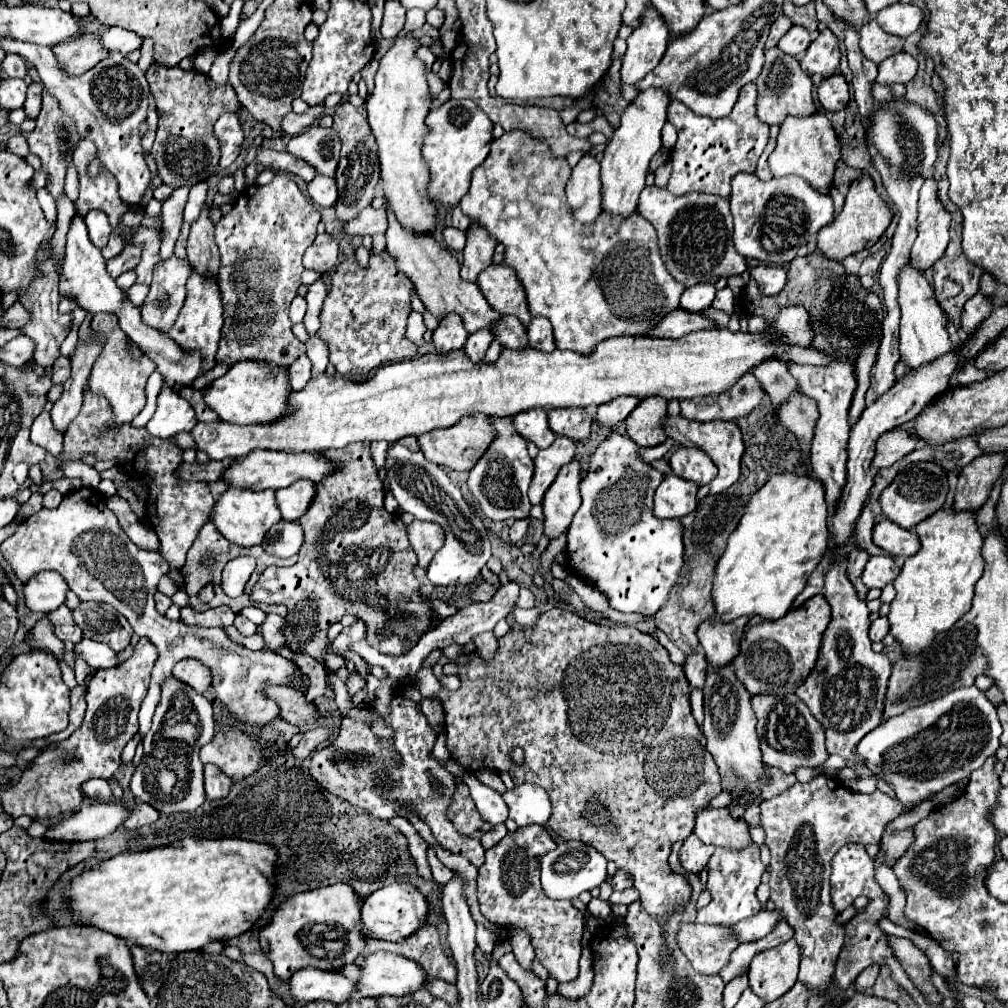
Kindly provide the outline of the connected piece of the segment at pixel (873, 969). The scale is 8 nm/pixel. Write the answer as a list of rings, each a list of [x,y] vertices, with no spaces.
[[[873,964],[873,966],[865,968],[865,970],[855,978],[855,982],[853,982],[855,992],[869,992],[871,986],[875,984],[877,974],[879,974],[879,964]]]

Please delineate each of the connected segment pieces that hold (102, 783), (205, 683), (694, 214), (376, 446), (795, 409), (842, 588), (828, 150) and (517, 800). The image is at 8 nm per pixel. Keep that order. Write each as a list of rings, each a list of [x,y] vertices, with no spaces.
[[[87,780],[81,788],[85,792],[87,798],[91,800],[99,800],[99,802],[105,802],[105,800],[111,800],[111,790],[109,790],[109,784],[107,780]]]
[[[185,658],[185,660],[177,662],[175,668],[173,668],[173,674],[179,680],[183,680],[185,684],[189,684],[199,694],[203,694],[213,682],[211,670],[205,664],[201,664],[199,660],[193,660],[193,658]]]
[[[653,184],[641,192],[637,210],[655,226],[659,254],[663,264],[667,264],[667,272],[677,282],[693,286],[699,282],[711,282],[719,276],[729,278],[733,274],[745,272],[747,262],[733,248],[733,218],[727,198],[705,192],[675,196],[667,188]]]
[[[371,442],[371,456],[373,456],[373,462],[375,466],[381,470],[385,466],[385,450],[387,450],[387,442]]]
[[[795,390],[777,410],[777,416],[785,428],[789,428],[801,448],[805,448],[805,464],[809,464],[809,448],[813,440],[813,430],[817,422],[817,406],[815,400],[805,396],[801,390]]]
[[[835,556],[829,562],[823,596],[831,604],[833,618],[823,634],[819,660],[795,694],[809,706],[811,714],[825,728],[829,754],[839,754],[859,778],[867,778],[871,772],[865,764],[857,762],[853,748],[865,734],[883,722],[891,660],[883,652],[877,654],[871,650],[871,640],[867,638],[869,608],[867,602],[857,596],[857,590],[847,576],[847,556]]]
[[[811,114],[811,116],[787,116],[785,122],[781,124],[779,136],[777,136],[777,146],[769,156],[769,168],[773,176],[787,176],[795,174],[807,180],[813,188],[821,192],[829,192],[833,172],[835,172],[835,162],[839,160],[839,140],[837,134],[825,114]]]
[[[519,784],[513,790],[507,790],[503,800],[509,806],[509,818],[513,818],[517,826],[545,826],[551,816],[549,796],[537,784]]]

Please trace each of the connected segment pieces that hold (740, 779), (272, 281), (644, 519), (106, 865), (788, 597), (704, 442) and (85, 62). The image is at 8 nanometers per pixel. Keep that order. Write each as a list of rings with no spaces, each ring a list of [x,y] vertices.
[[[731,664],[723,668],[709,668],[703,686],[705,696],[705,722],[703,734],[707,738],[707,750],[713,754],[721,780],[723,790],[733,794],[733,802],[729,804],[731,816],[735,820],[743,820],[745,804],[759,794],[759,776],[763,776],[763,760],[759,750],[759,738],[755,732],[755,712],[751,708],[751,694],[743,688],[743,684],[735,676],[735,668]]]
[[[277,172],[275,180],[267,186],[251,184],[243,188],[233,204],[233,210],[217,222],[215,242],[221,254],[217,280],[225,308],[223,314],[225,324],[221,332],[217,360],[229,360],[229,356],[233,356],[233,362],[237,362],[237,360],[247,360],[249,356],[257,356],[259,360],[265,362],[291,366],[301,354],[305,354],[305,344],[299,342],[297,336],[291,332],[293,324],[287,318],[287,310],[291,300],[297,296],[297,288],[301,284],[299,276],[303,272],[301,258],[317,236],[315,232],[317,222],[319,222],[317,206],[297,188],[297,184],[285,172]]]
[[[611,432],[589,456],[589,470],[579,484],[583,504],[567,532],[567,568],[597,588],[613,610],[655,616],[683,568],[683,524],[655,518],[653,494],[663,474],[645,464],[637,450],[629,436]]]
[[[183,838],[179,842],[173,842],[169,846],[159,846],[159,848],[151,848],[151,850],[143,850],[143,852],[123,852],[117,854],[101,864],[93,864],[89,870],[85,870],[81,876],[77,876],[73,880],[71,886],[67,886],[65,896],[69,898],[69,908],[75,916],[75,920],[81,920],[83,924],[101,928],[105,932],[111,932],[115,936],[125,938],[129,944],[137,944],[143,948],[151,948],[151,950],[159,950],[165,954],[177,954],[177,952],[187,952],[187,950],[201,950],[207,944],[215,942],[215,940],[231,940],[235,936],[241,936],[245,932],[249,932],[257,920],[261,918],[263,910],[269,906],[269,902],[275,896],[275,866],[277,866],[277,850],[271,844],[261,844],[261,842],[253,842],[253,840],[239,840],[239,838]]]
[[[795,472],[773,474],[767,484],[751,496],[747,512],[739,520],[735,532],[729,536],[727,548],[715,568],[713,600],[717,616],[725,622],[735,620],[739,616],[763,616],[767,620],[783,618],[789,612],[793,600],[803,592],[809,574],[823,560],[827,552],[827,542],[827,502],[821,480]]]
[[[667,418],[665,420],[665,432],[667,436],[675,438],[677,442],[681,442],[683,446],[697,446],[703,452],[709,454],[709,458],[713,460],[713,464],[717,466],[717,476],[709,482],[711,494],[719,494],[723,490],[727,490],[733,482],[737,482],[739,478],[739,462],[741,462],[741,454],[745,450],[743,446],[743,438],[741,438],[741,430],[735,422],[721,422],[721,420],[711,420],[711,422],[693,422],[693,420],[683,420],[679,418]]]
[[[83,34],[81,40],[53,46],[53,54],[63,72],[67,72],[69,76],[81,76],[97,62],[101,62],[109,52],[101,46],[95,34]]]

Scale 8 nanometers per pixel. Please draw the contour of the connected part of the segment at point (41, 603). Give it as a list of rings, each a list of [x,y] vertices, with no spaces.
[[[39,572],[25,584],[23,592],[29,610],[49,614],[65,604],[69,586],[59,572]]]

